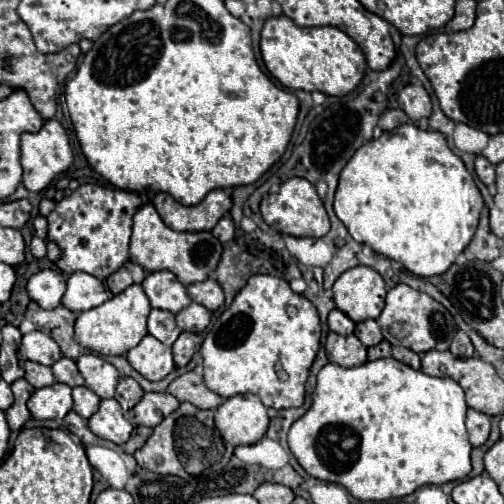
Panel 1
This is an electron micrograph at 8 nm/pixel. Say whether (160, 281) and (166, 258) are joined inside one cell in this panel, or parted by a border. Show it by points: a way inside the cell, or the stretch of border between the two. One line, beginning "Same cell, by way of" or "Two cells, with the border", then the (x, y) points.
Two cells, with the border (146, 273), (158, 272), (163, 270), (172, 272), (179, 279), (179, 282), (181, 282), (181, 284), (184, 284), (187, 287)

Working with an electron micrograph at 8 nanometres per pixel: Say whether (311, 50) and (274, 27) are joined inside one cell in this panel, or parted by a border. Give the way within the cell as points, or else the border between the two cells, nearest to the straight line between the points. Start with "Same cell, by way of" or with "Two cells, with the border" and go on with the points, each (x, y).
Same cell, by way of (294, 33)

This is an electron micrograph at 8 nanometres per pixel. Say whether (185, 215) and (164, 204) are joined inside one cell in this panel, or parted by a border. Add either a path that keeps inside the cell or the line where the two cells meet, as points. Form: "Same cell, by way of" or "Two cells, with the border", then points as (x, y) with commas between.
Same cell, by way of (175, 206)

